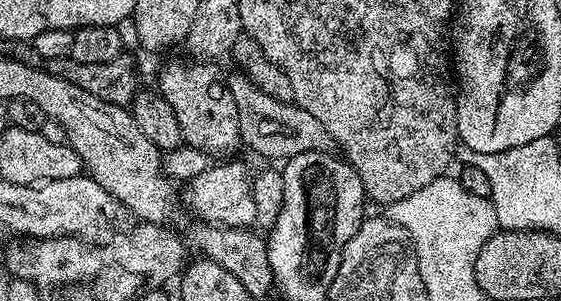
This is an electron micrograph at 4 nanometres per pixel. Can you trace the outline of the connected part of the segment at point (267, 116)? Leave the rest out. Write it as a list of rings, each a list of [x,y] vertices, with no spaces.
[[[240,71],[233,72],[227,80],[227,87],[233,95],[238,111],[238,129],[240,142],[248,143],[259,155],[267,159],[286,161],[297,157],[301,153],[314,151],[330,152],[333,142],[325,127],[316,118],[311,117],[305,109],[295,103],[273,101],[269,93],[261,93],[257,85],[253,85]]]

